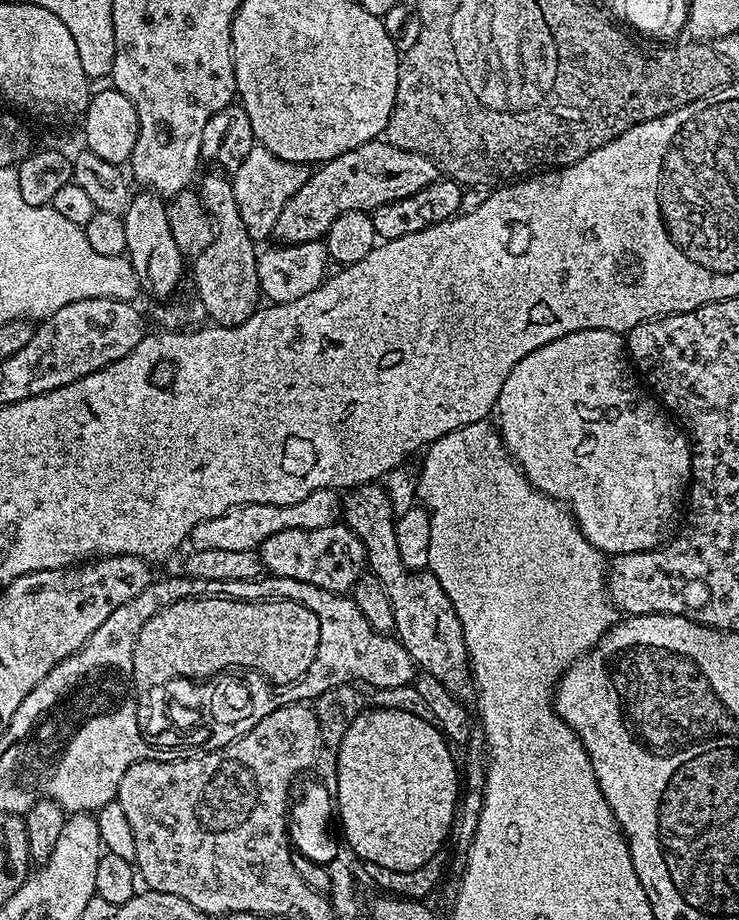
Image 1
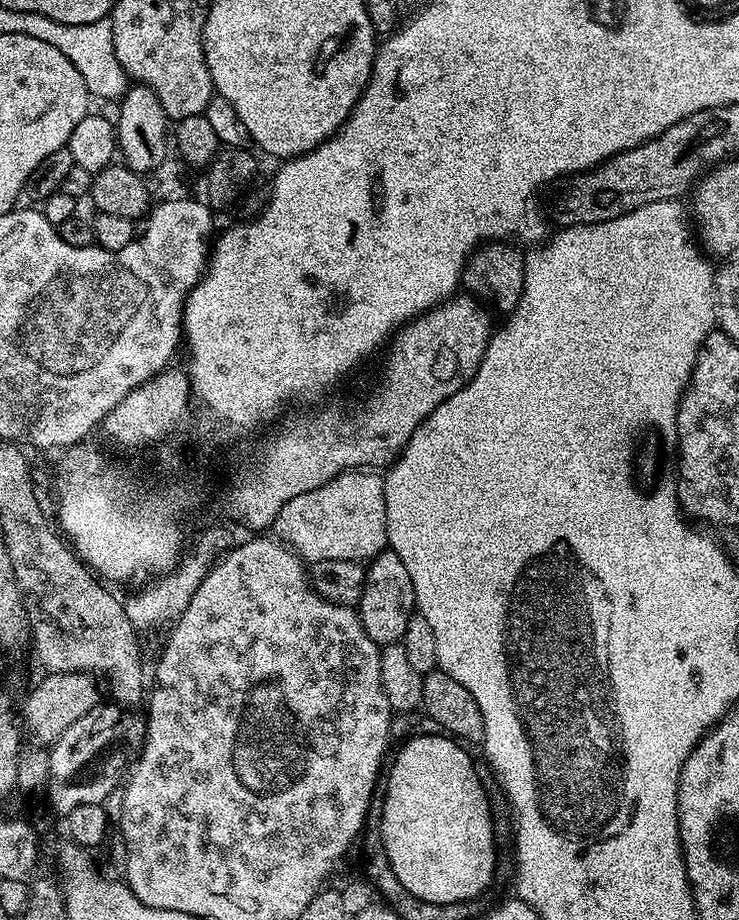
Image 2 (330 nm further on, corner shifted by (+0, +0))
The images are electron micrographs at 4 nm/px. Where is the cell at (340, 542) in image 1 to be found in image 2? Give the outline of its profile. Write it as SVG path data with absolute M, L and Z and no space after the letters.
M385 550L369 559L364 573L364 589L362 590L358 611L362 626L366 630L366 634L370 634L373 642L381 646L401 643L406 634L408 619L413 616L415 608L414 586L410 582L410 573L406 571L406 565L403 564L402 558L398 558L398 554L394 551Z

